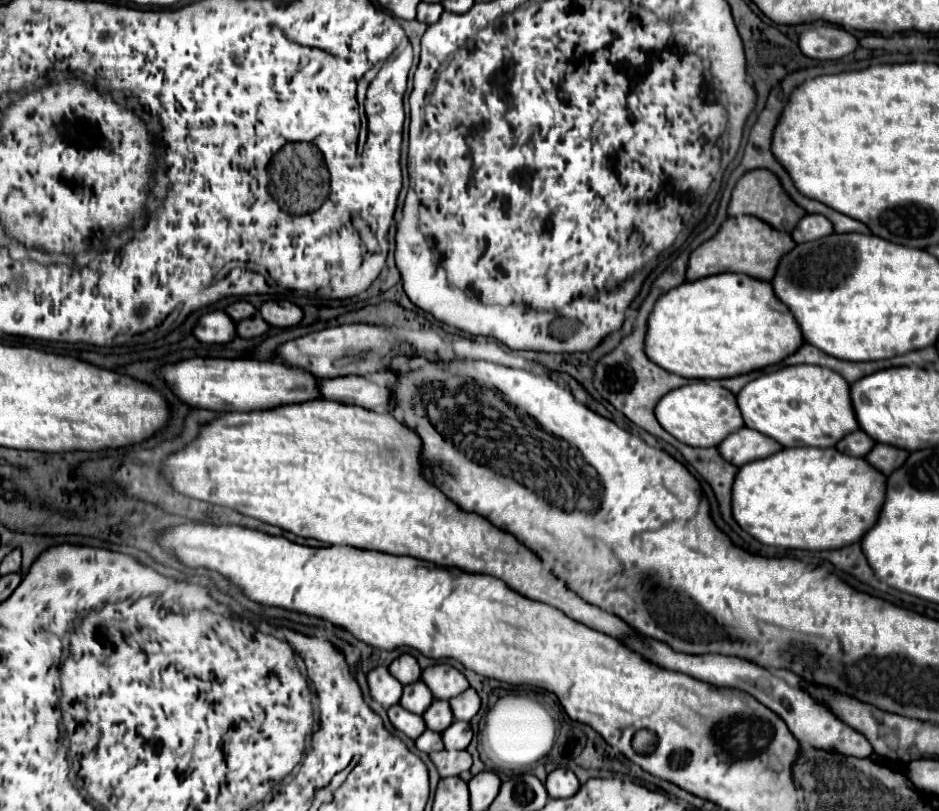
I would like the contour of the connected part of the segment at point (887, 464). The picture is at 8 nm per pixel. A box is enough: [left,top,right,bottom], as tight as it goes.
[866,443,910,475]

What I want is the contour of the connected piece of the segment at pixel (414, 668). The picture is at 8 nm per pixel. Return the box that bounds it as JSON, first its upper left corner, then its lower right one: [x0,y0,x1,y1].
[390,653,422,685]

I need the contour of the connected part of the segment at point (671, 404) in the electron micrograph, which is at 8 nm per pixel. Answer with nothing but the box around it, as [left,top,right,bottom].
[656,381,744,447]

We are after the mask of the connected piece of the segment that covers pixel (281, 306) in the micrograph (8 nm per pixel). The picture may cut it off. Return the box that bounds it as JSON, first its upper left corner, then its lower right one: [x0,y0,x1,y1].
[260,301,304,327]

